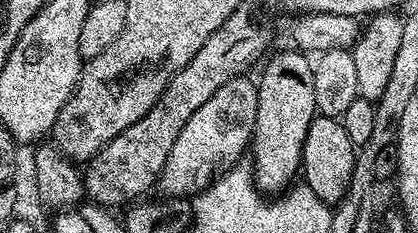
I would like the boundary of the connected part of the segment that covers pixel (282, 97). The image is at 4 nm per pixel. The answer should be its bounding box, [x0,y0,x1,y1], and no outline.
[249,50,317,192]

